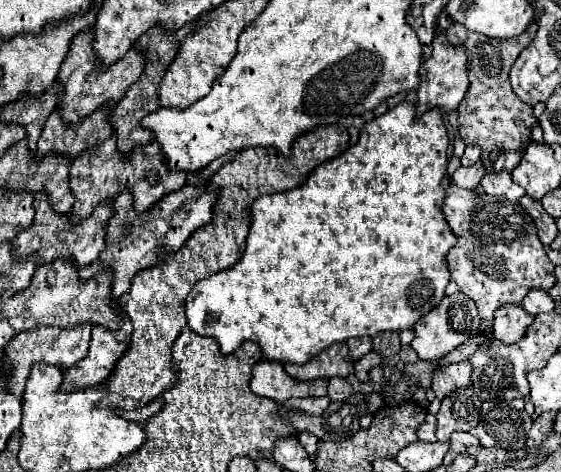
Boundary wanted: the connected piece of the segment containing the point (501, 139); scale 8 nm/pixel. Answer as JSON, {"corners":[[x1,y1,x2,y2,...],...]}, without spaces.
{"corners":[[453,23,445,31,451,43,457,43,467,53,467,77,469,89,457,107,459,113,459,135,465,143,477,143,483,149,483,163,487,171,491,171,491,151,507,149,507,151,523,151,531,141,531,127,537,125,533,115,533,107,523,103,509,85,509,69,519,57,519,53,527,47,527,35,519,35,515,39,491,39,481,33,473,33,461,23]]}

